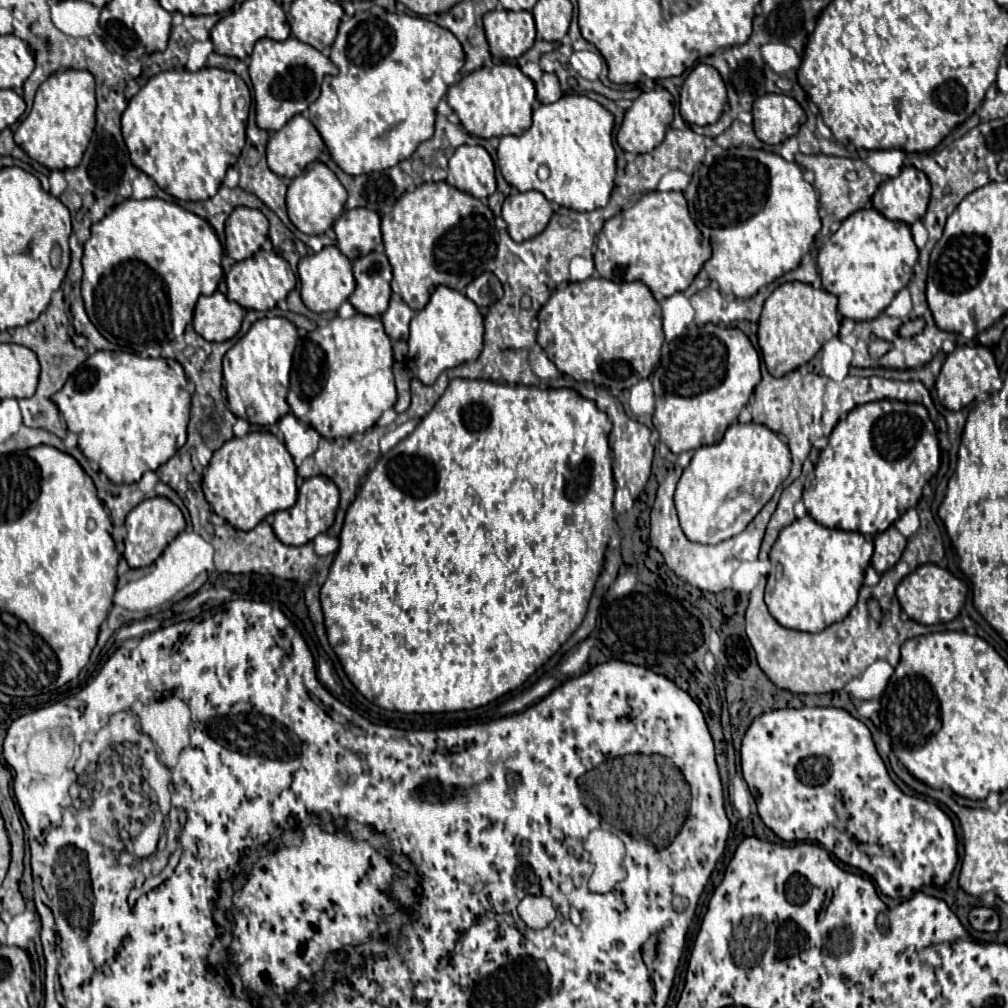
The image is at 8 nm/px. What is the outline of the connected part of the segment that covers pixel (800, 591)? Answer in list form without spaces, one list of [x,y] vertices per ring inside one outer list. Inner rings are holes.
[[[805,515],[803,519],[795,519],[791,525],[781,529],[769,553],[769,561],[779,563],[778,567],[773,569],[767,577],[765,605],[769,613],[783,627],[795,629],[795,631],[807,631],[807,633],[821,633],[829,625],[843,621],[857,603],[857,593],[863,585],[863,575],[865,575],[865,569],[869,567],[872,555],[873,543],[857,531],[827,529],[809,515]]]

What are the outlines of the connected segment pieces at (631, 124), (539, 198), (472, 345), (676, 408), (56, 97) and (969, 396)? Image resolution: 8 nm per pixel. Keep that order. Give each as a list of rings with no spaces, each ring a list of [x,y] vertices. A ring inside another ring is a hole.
[[[657,87],[655,91],[649,93],[641,93],[633,105],[627,109],[623,125],[617,133],[617,143],[623,151],[631,151],[631,153],[651,153],[657,145],[663,143],[667,129],[671,127],[673,121],[673,97],[667,89]]]
[[[539,191],[511,193],[503,203],[503,219],[513,241],[521,243],[539,235],[553,215],[551,203]]]
[[[437,287],[427,307],[411,321],[411,337],[407,341],[409,353],[405,361],[407,369],[423,385],[433,385],[443,371],[475,361],[481,355],[483,331],[483,315],[479,313],[479,307],[467,299],[467,295],[449,287]]]
[[[691,323],[683,337],[675,339],[663,347],[663,355],[651,375],[651,383],[655,387],[655,397],[657,397],[653,425],[659,431],[661,441],[673,453],[693,451],[703,445],[719,443],[725,429],[737,421],[739,411],[747,405],[759,379],[761,379],[759,355],[743,331],[739,331],[735,327],[723,329],[713,323],[707,323],[703,327],[697,327],[695,323]]]
[[[69,69],[69,89],[39,89],[35,95],[35,103],[31,113],[21,121],[19,129],[15,131],[15,143],[37,163],[47,169],[71,169],[81,163],[81,157],[93,137],[95,131],[95,77],[89,71],[75,71]]]
[[[959,345],[951,355],[947,355],[941,373],[935,381],[935,389],[941,405],[951,411],[959,411],[965,405],[984,400],[992,391],[999,390],[1001,387],[1002,380],[995,357],[983,345]]]

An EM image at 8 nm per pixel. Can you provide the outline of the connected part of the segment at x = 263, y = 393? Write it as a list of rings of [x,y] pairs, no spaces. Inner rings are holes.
[[[265,317],[251,325],[249,333],[241,337],[223,357],[223,377],[229,409],[247,419],[247,407],[255,409],[251,423],[273,425],[289,413],[287,391],[289,391],[289,371],[291,359],[297,345],[297,327],[285,317]]]

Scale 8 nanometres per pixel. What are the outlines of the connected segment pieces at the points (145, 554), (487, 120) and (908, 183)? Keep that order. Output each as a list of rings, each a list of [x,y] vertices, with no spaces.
[[[153,497],[139,503],[137,509],[133,509],[127,515],[125,527],[127,527],[125,549],[123,549],[125,561],[129,563],[129,567],[147,567],[163,553],[163,549],[173,541],[173,537],[185,529],[185,519],[181,509],[167,497]]]
[[[509,63],[481,67],[479,71],[473,71],[459,83],[451,85],[447,93],[447,103],[461,119],[465,131],[483,139],[525,133],[531,127],[533,101],[535,101],[533,81],[527,75],[523,75],[517,65]]]
[[[903,167],[897,177],[879,185],[873,195],[873,207],[891,221],[913,225],[925,215],[929,197],[931,187],[927,175],[915,167]]]

